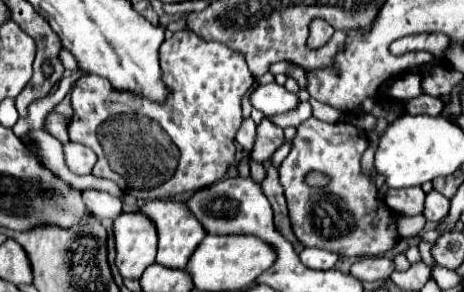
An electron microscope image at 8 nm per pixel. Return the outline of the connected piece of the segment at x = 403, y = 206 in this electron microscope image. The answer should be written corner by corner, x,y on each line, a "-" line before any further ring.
411,186
405,190
389,190
385,196
385,204
403,216
423,214
425,192
419,186

